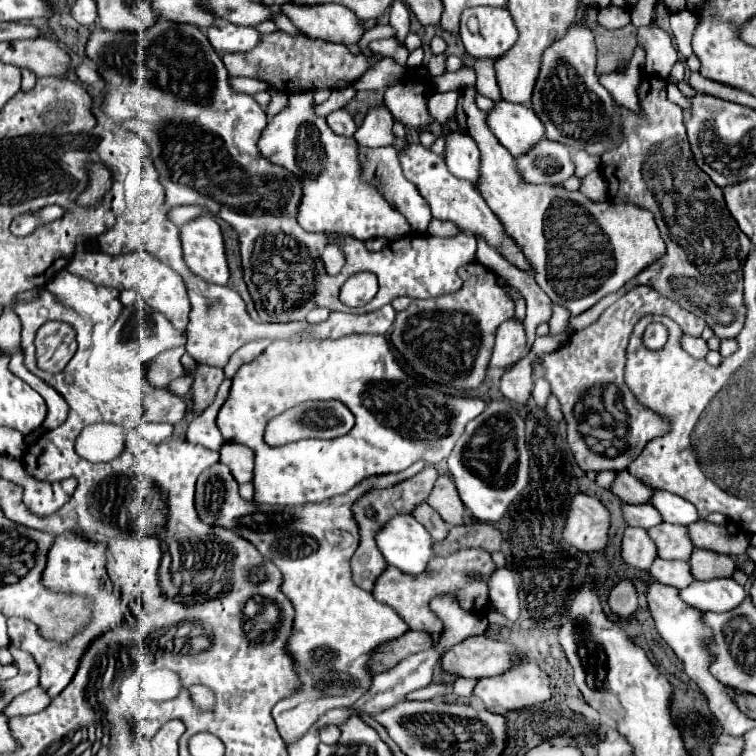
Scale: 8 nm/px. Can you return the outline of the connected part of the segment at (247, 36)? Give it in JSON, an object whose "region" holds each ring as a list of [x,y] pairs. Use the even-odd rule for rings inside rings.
{"region":[[[223,24],[219,28],[209,28],[207,30],[207,38],[211,42],[211,46],[215,48],[215,52],[219,56],[223,54],[231,54],[231,52],[249,52],[251,48],[255,48],[255,44],[259,44],[261,34],[255,28],[249,26],[237,26],[237,24]]]}

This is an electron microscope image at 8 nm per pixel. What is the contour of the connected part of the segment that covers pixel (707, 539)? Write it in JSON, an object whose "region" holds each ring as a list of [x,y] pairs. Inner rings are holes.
{"region":[[[705,520],[691,524],[689,534],[697,548],[711,550],[717,554],[727,554],[727,556],[745,554],[747,546],[749,546],[749,538],[751,538],[751,534],[745,534],[745,532],[731,534],[725,526],[709,524]]]}

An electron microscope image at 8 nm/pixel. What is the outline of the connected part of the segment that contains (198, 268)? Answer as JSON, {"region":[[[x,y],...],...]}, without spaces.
{"region":[[[211,214],[181,226],[183,258],[191,272],[211,284],[229,282],[229,264],[219,224]]]}

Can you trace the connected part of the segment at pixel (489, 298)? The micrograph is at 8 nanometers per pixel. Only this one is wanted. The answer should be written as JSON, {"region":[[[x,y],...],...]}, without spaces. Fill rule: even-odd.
{"region":[[[473,262],[461,266],[459,278],[463,280],[463,288],[459,288],[459,292],[451,292],[429,300],[413,300],[407,310],[397,312],[391,342],[399,350],[399,354],[405,356],[413,372],[423,378],[431,378],[433,384],[443,388],[479,388],[479,384],[485,380],[485,370],[495,342],[495,330],[501,322],[515,316],[515,302],[497,284],[495,274],[491,274],[489,268],[485,268],[483,264]]]}

